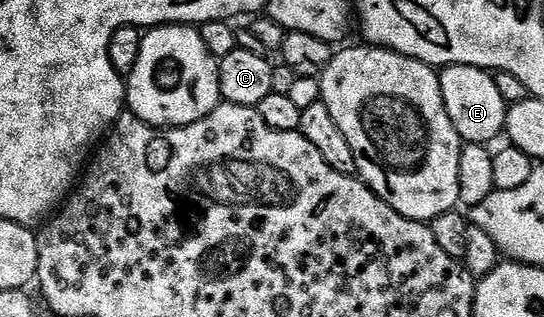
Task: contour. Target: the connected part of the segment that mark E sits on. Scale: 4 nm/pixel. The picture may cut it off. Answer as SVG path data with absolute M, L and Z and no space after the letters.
M454 65L445 67L439 72L440 84L442 85L442 101L446 105L446 113L454 125L454 129L460 135L465 144L479 143L481 145L491 144L491 139L501 138L505 130L504 122L508 116L509 104L502 99L493 76L482 67L471 67L470 65Z

